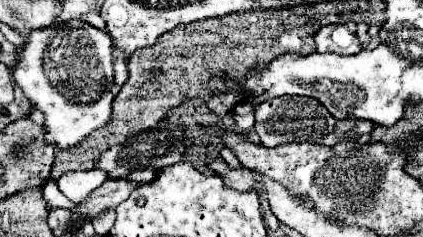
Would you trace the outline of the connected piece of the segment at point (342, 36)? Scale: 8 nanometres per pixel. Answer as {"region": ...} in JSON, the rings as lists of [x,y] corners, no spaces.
{"region":[[[355,22],[321,26],[319,32],[315,34],[315,46],[317,46],[317,52],[321,52],[321,54],[333,52],[333,54],[345,56],[345,54],[361,52]]]}

